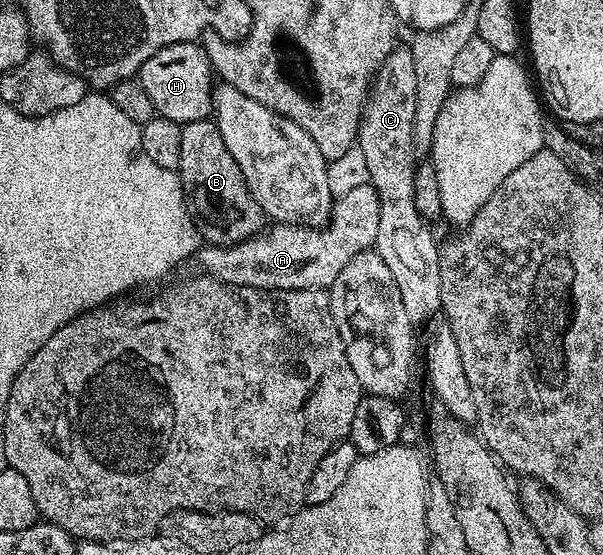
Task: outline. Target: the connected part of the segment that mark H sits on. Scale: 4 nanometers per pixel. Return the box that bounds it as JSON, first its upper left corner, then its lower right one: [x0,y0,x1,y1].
[137,42,213,125]

